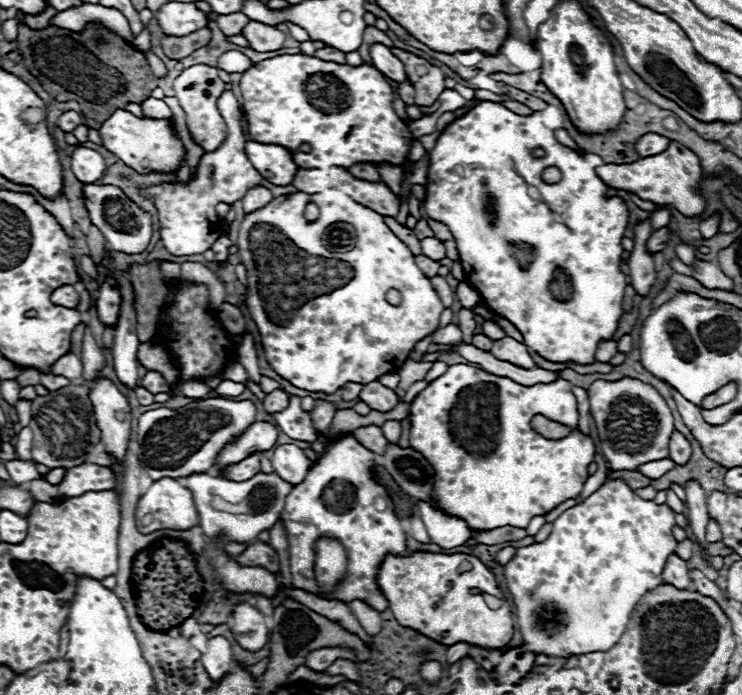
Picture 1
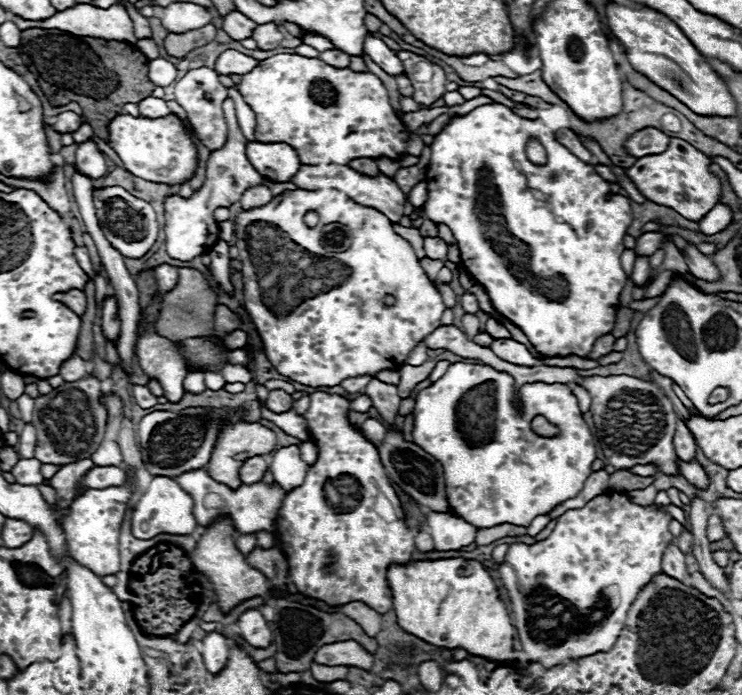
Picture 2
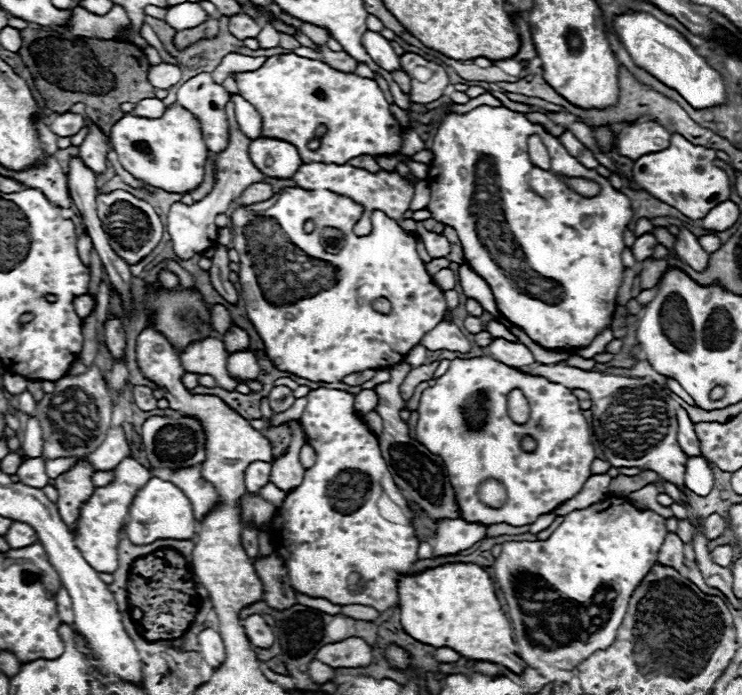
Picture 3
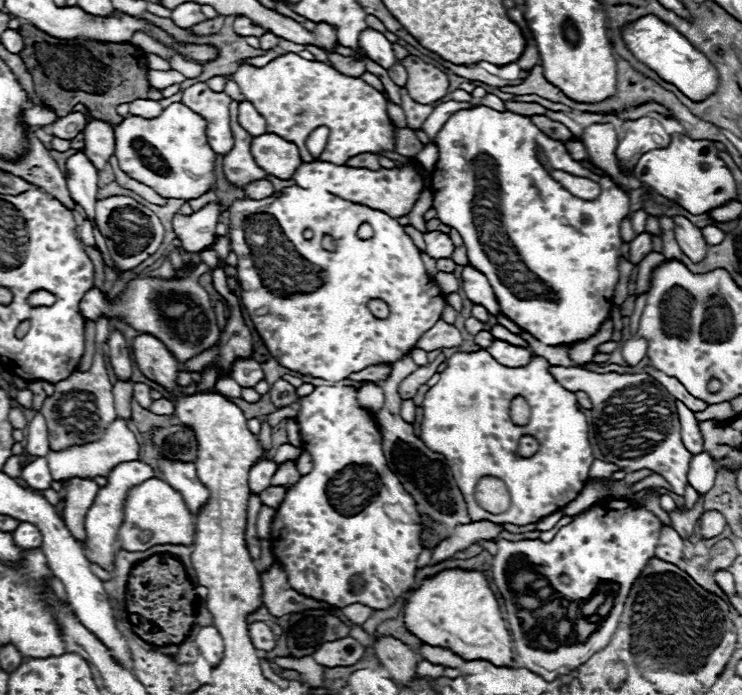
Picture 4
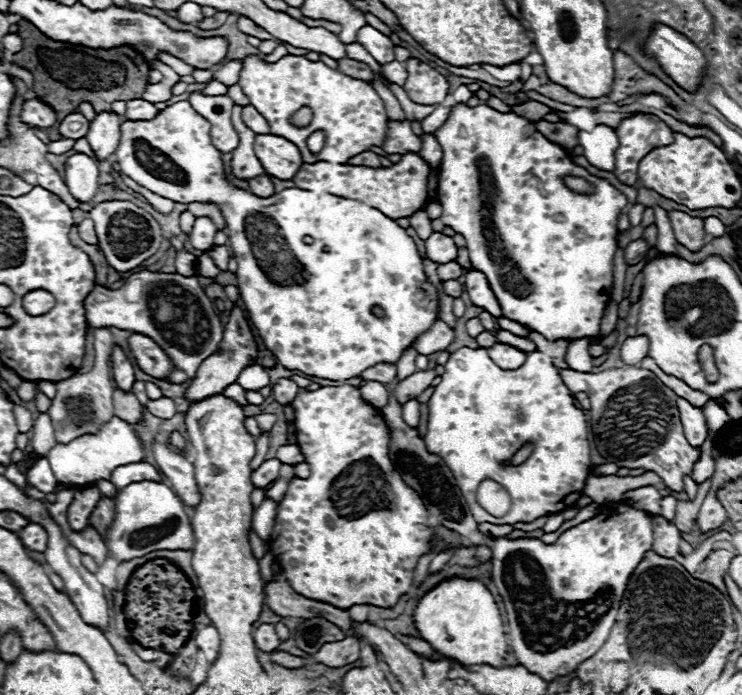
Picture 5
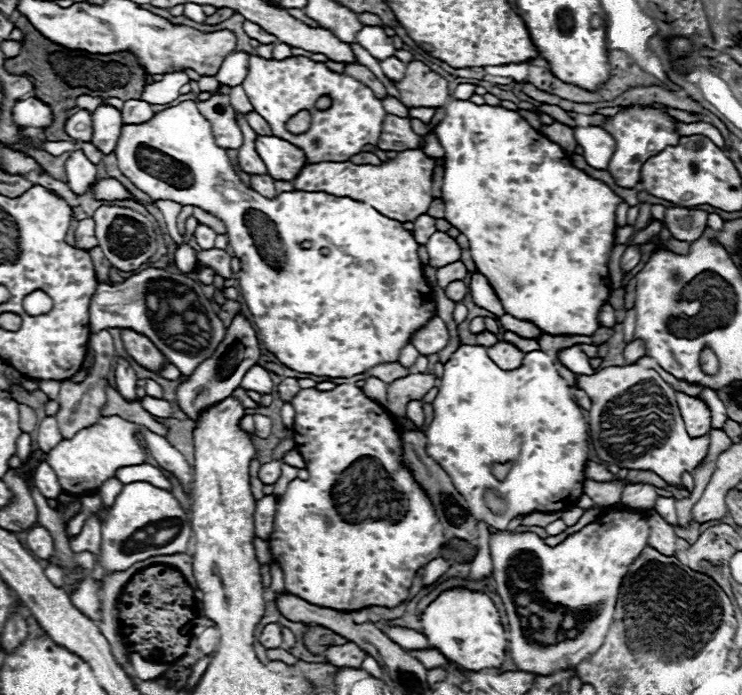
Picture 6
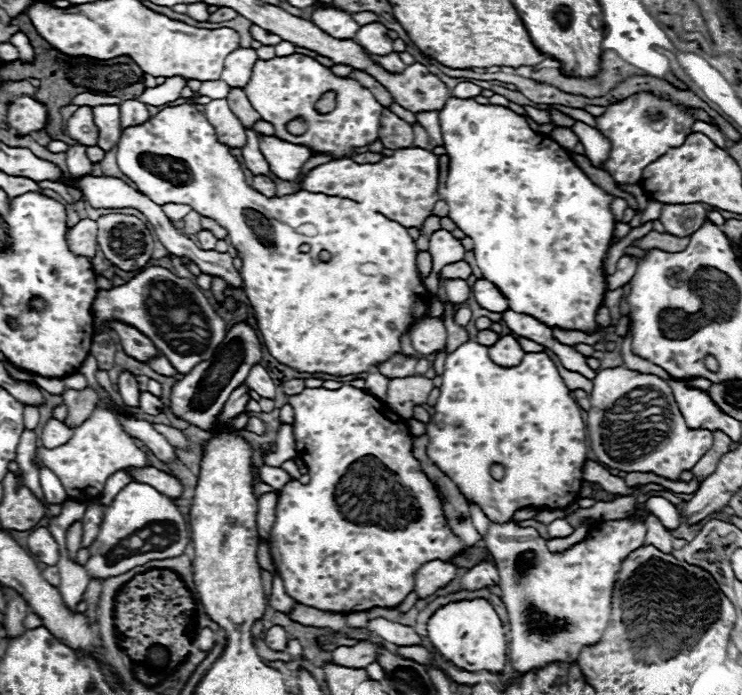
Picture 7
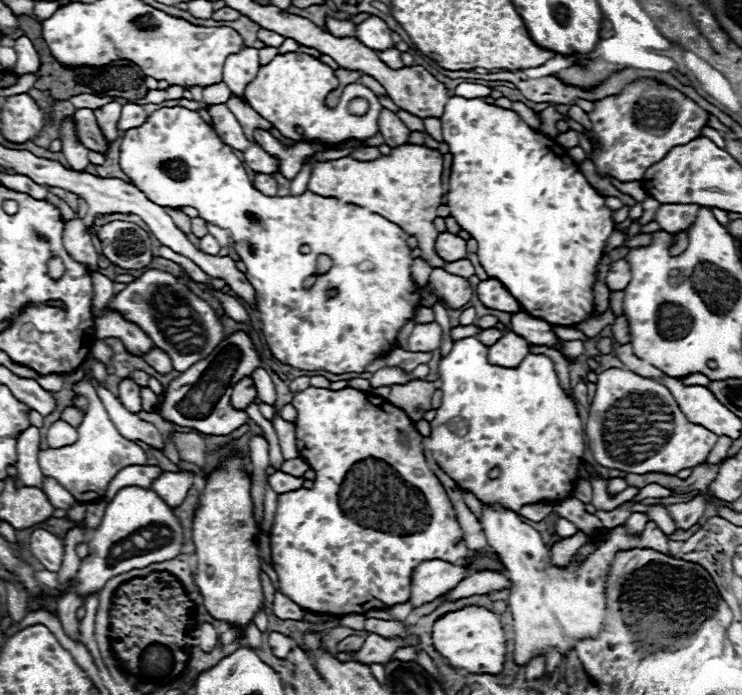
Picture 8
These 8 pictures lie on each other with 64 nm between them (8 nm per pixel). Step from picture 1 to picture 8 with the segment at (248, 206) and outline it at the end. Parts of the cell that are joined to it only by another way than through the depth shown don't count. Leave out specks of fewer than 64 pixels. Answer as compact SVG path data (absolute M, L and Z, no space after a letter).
M256 174L254 188L262 190L262 194L276 194L276 180L270 174Z

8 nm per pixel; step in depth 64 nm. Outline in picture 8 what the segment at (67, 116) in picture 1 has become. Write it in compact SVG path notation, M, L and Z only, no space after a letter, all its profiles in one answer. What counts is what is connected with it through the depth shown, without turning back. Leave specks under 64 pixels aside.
M80 108L74 112L74 118L80 120L76 126L78 126L78 136L82 136L82 144L88 150L98 150L98 152L106 154L108 144L104 142L104 134L102 134L100 126L96 124L94 112L88 108Z

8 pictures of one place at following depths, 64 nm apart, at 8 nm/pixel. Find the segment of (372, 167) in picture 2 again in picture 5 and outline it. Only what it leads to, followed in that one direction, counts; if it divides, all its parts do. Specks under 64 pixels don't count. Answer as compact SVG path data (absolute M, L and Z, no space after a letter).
M362 152L362 154L356 154L356 156L350 158L348 162L354 162L354 166L380 166L378 154L374 154L374 152Z

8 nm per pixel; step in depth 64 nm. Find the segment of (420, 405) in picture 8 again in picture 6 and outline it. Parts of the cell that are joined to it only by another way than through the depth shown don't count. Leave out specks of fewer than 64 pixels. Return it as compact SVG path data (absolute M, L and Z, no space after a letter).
M410 374L406 378L398 378L388 384L388 404L386 408L402 418L406 418L406 406L412 400L422 400L424 394L434 388L436 376L420 376Z

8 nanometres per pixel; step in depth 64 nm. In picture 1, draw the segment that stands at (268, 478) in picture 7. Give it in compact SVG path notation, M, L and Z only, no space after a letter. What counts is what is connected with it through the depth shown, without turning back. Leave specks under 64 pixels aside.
M252 454L252 456L244 458L242 462L230 466L226 470L226 478L234 480L234 482L244 482L244 480L254 478L258 472L260 472L260 458L258 458L258 454Z

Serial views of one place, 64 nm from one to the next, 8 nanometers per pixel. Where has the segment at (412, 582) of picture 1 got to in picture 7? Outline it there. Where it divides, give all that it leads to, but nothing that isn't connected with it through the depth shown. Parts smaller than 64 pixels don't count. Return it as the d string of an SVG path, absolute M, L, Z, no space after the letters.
M482 598L452 602L436 610L428 622L428 638L448 662L468 672L502 672L506 664L506 632L494 606Z

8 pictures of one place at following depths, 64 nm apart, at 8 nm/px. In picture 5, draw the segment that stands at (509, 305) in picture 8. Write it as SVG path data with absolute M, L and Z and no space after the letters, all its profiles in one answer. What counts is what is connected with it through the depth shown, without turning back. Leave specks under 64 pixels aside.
M468 270L464 274L464 286L466 286L466 292L472 300L472 304L476 304L478 308L484 308L486 312L490 312L494 318L500 318L502 316L502 308L486 280L486 276L478 270Z

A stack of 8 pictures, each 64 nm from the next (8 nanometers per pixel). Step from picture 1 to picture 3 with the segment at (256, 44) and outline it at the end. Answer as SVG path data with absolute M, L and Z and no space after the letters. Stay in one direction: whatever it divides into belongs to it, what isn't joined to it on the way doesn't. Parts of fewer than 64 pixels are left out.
M264 24L262 32L256 38L260 42L260 48L276 48L278 40L280 40L280 34L270 24Z

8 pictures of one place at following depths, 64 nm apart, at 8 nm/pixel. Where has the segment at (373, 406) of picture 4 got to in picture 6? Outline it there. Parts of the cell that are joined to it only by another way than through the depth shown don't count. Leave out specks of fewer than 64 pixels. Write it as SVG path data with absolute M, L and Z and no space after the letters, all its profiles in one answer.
M366 378L366 384L362 386L362 392L368 396L368 398L374 398L376 402L382 402L386 404L386 384L380 380L380 378Z

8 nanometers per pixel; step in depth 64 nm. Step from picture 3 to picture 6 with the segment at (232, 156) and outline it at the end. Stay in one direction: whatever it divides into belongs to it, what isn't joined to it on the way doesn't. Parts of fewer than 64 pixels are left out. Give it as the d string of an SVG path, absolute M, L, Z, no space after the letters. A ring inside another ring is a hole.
M236 114L236 120L238 120L238 126L244 134L244 144L238 148L238 166L240 166L240 170L244 170L248 174L266 174L266 166L264 166L262 158L256 152L258 134L248 126L248 122L240 114ZM198 224L198 226L196 226L196 232L194 232L194 238L196 238L196 242L198 242L198 246L200 246L202 250L210 250L210 248L214 248L216 232L214 232L212 228L204 226L204 224Z

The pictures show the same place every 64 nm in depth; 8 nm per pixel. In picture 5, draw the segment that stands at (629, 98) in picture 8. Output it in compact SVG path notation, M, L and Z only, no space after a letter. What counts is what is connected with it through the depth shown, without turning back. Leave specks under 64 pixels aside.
M634 114L624 118L614 132L620 142L614 154L614 174L628 186L633 186L638 180L638 164L648 152L674 142L674 132L652 114Z

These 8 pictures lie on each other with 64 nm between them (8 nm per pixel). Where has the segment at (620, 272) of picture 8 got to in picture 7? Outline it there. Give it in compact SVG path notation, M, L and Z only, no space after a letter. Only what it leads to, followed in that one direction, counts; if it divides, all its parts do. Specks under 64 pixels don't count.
M622 256L616 264L616 272L606 274L606 288L608 290L622 288L624 284L628 284L632 280L634 272L636 272L636 260L632 256Z

